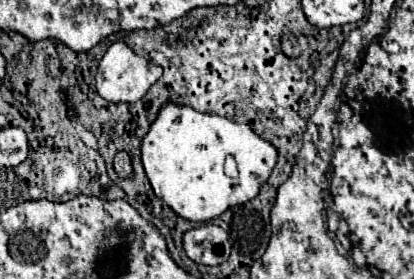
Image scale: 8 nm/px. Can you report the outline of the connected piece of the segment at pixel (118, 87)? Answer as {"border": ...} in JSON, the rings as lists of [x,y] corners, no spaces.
{"border":[[[116,42],[106,50],[104,58],[100,60],[98,74],[96,74],[96,90],[108,102],[116,102],[116,104],[126,102],[126,104],[130,104],[130,102],[140,100],[160,76],[162,76],[162,66],[134,54],[134,50],[128,44]]]}

